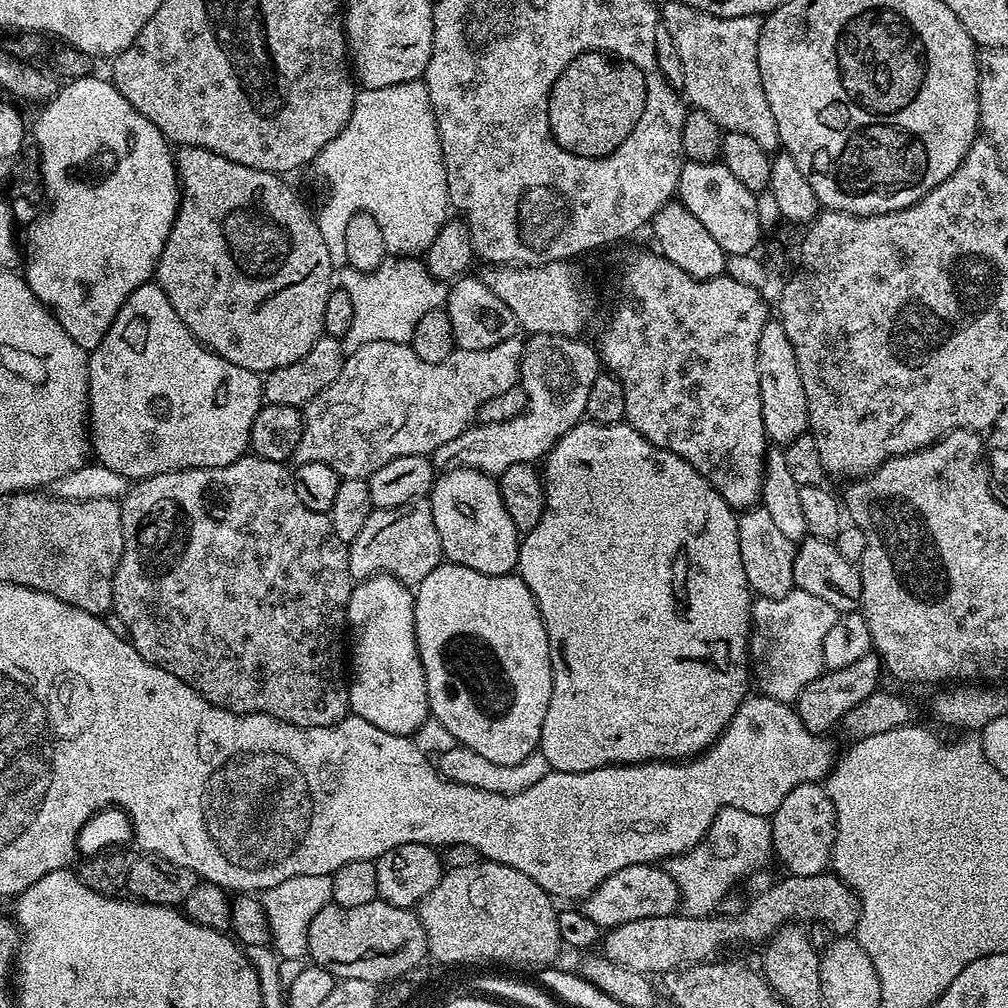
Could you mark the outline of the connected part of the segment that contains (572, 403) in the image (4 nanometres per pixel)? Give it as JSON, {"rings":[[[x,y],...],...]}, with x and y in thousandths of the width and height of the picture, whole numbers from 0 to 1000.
{"rings":[[[528,333],[520,342],[520,354],[516,356],[515,384],[520,386],[520,407],[502,419],[489,421],[473,420],[463,425],[454,435],[446,435],[442,442],[435,442],[428,450],[428,457],[434,465],[469,464],[475,468],[495,470],[511,460],[527,460],[544,451],[554,438],[581,413],[581,394],[589,375],[597,368],[597,358],[592,346],[587,345],[579,335],[569,333]]]}

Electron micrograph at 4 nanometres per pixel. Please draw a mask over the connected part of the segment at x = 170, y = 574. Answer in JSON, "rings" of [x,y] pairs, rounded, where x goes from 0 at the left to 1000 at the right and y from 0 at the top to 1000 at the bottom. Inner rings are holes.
{"rings":[[[253,450],[237,452],[228,462],[189,464],[187,468],[166,468],[132,479],[118,497],[121,510],[121,554],[113,569],[111,602],[123,618],[122,626],[145,657],[181,673],[204,696],[236,708],[264,708],[301,722],[331,720],[347,708],[343,674],[343,620],[345,598],[351,582],[347,569],[345,541],[331,530],[323,508],[308,506],[292,486],[291,465],[285,459],[268,458]]]}

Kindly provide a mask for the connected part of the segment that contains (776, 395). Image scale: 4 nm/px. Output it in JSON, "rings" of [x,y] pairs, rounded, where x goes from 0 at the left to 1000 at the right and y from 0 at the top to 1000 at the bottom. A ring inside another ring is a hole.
{"rings":[[[763,315],[756,323],[756,335],[752,335],[752,379],[756,395],[756,419],[758,429],[767,441],[777,442],[802,429],[802,404],[800,387],[796,387],[796,371],[792,371],[792,355],[788,355],[788,343],[780,335],[773,316]]]}

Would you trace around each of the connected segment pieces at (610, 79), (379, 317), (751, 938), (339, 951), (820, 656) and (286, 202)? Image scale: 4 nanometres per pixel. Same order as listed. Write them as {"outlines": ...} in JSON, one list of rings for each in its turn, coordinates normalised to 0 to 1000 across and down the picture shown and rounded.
{"outlines":[[[[593,56],[573,58],[573,62],[568,62],[567,66],[572,72],[579,71],[579,91],[572,93],[572,101],[596,111],[599,115],[612,115],[617,120],[614,123],[560,123],[559,117],[552,113],[548,115],[552,131],[550,141],[571,155],[597,153],[601,149],[611,148],[613,139],[617,139],[625,125],[629,125],[629,115],[637,111],[637,107],[641,105],[645,93],[641,83],[641,69],[629,69],[625,65],[619,67],[615,63],[609,65]]],[[[389,254],[382,256],[370,270],[356,270],[344,264],[336,267],[335,282],[347,292],[347,301],[351,303],[351,316],[347,319],[347,327],[339,335],[342,350],[355,347],[355,343],[363,343],[363,339],[395,339],[404,341],[411,331],[411,323],[427,308],[440,306],[445,283],[438,278],[433,278],[420,257],[408,254]]],[[[818,863],[806,870],[779,868],[779,873],[763,876],[761,883],[750,885],[747,893],[739,899],[738,905],[731,909],[712,909],[705,907],[687,910],[680,907],[654,909],[653,911],[633,911],[629,915],[621,915],[612,921],[602,922],[597,933],[597,946],[617,958],[625,958],[625,962],[633,962],[640,966],[656,964],[662,966],[673,960],[682,960],[685,956],[701,956],[709,953],[713,944],[721,940],[730,940],[733,937],[754,937],[765,933],[766,928],[787,915],[818,916],[830,930],[844,929],[853,914],[853,890],[834,869],[824,863]]],[[[376,891],[363,895],[363,899],[335,899],[327,895],[312,907],[312,915],[308,915],[306,924],[309,955],[322,960],[333,972],[358,972],[381,978],[414,961],[424,944],[427,944],[427,938],[416,908],[410,902],[387,899]]],[[[789,582],[784,589],[776,593],[760,593],[759,591],[747,594],[746,597],[746,626],[744,628],[744,667],[748,672],[755,688],[768,692],[777,698],[786,698],[800,685],[808,673],[812,673],[818,666],[817,638],[823,621],[827,621],[830,613],[827,601],[815,597],[809,589],[800,589],[800,585]]],[[[183,145],[174,152],[174,156],[175,174],[179,177],[179,206],[175,209],[173,224],[165,236],[165,244],[161,244],[161,252],[155,261],[154,281],[158,282],[159,287],[165,292],[165,296],[169,296],[169,304],[173,304],[173,312],[177,312],[177,315],[181,315],[181,319],[185,319],[188,331],[192,331],[192,335],[196,335],[196,339],[202,342],[202,344],[210,349],[215,349],[220,355],[224,355],[224,359],[232,359],[232,363],[240,363],[240,367],[248,367],[255,371],[276,367],[276,363],[288,363],[288,359],[296,359],[296,355],[300,355],[300,351],[306,350],[308,343],[312,343],[312,339],[315,339],[315,335],[321,332],[319,315],[323,312],[323,296],[327,296],[331,285],[331,267],[329,257],[327,256],[327,248],[323,248],[323,240],[319,240],[319,232],[317,231],[317,226],[313,223],[311,213],[306,212],[303,204],[298,200],[297,194],[282,180],[285,178],[281,174],[265,171],[264,169],[252,169],[248,165],[240,165],[236,161],[228,161],[228,157],[220,157],[220,153],[212,153],[203,147],[188,147]]]]}

